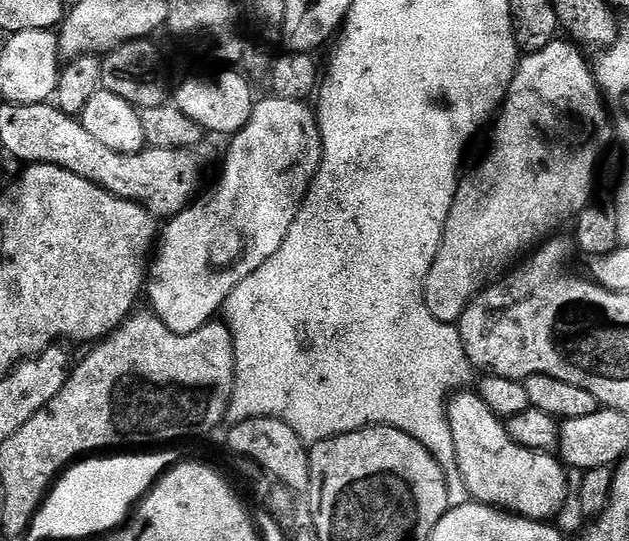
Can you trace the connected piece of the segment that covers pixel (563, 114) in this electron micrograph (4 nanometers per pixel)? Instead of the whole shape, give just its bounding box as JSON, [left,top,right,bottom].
[425,39,610,325]

